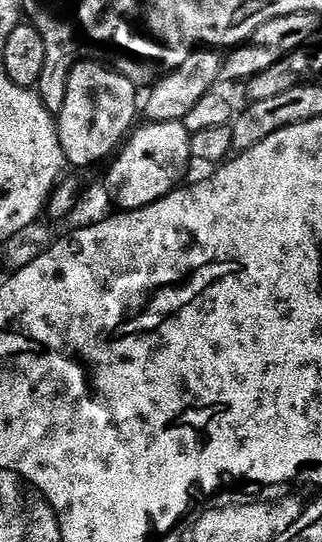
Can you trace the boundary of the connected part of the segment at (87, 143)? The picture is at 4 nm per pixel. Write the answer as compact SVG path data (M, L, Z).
M80 61L71 69L66 80L64 103L56 115L58 138L71 166L105 162L121 146L135 124L134 93L135 85L109 65Z

